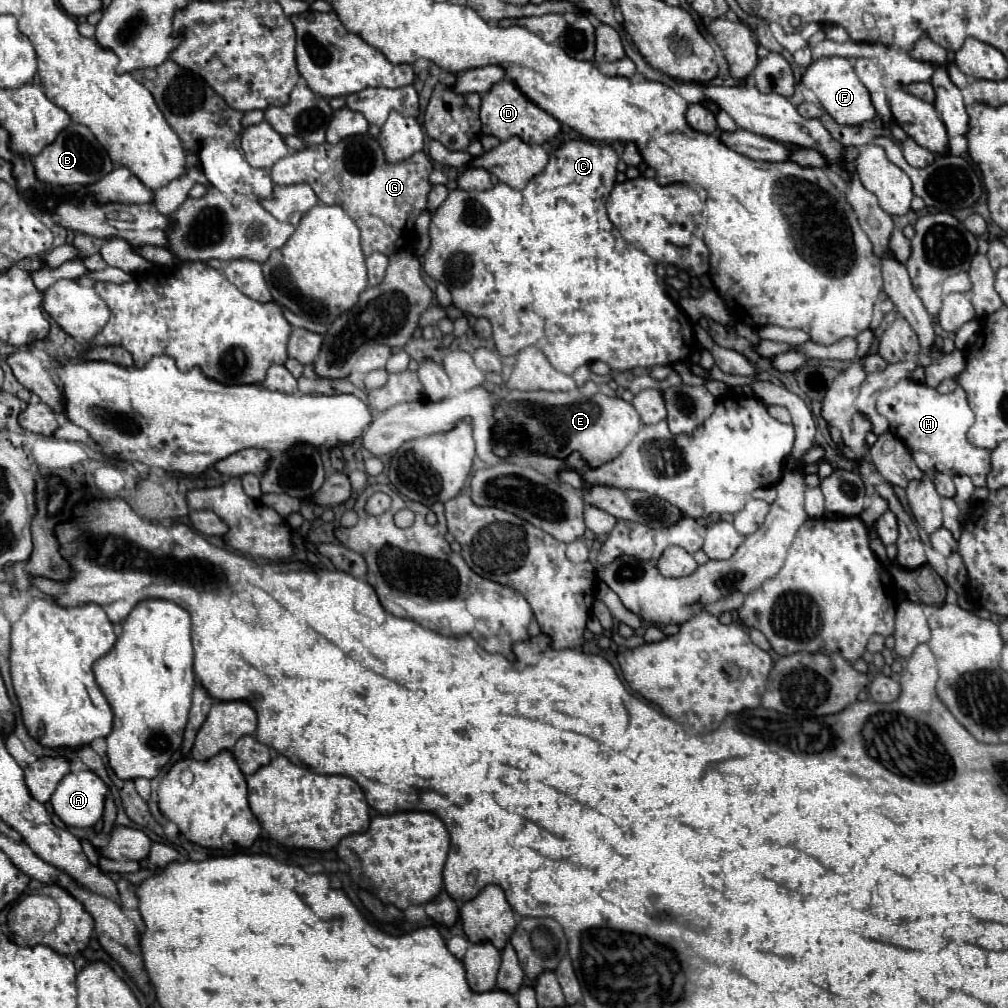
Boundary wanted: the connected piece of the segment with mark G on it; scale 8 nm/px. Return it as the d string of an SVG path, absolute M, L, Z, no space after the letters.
M363 133L363 135L347 137L347 139L339 141L337 145L323 143L323 145L313 145L313 147L305 147L301 151L289 153L287 157L279 159L271 167L271 179L273 179L275 185L309 183L321 203L339 205L353 219L353 223L361 231L361 249L363 249L365 255L371 255L375 251L379 251L383 255L393 255L397 251L401 251L409 243L409 239L415 233L415 221L427 207L427 195L429 195L431 187L433 187L429 183L431 171L433 171L433 161L423 151L415 153L407 161L389 163L385 159L383 149L377 143L377 139Z

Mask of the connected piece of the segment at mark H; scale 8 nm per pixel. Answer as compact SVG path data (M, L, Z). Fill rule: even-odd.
M911 379L899 381L895 387L883 391L877 399L877 411L889 421L889 429L911 451L925 451L937 461L937 471L945 475L969 475L975 487L985 485L989 473L989 451L971 445L965 439L967 429L973 425L973 411L967 405L965 391L957 387L953 393L941 395L937 389L915 383Z

